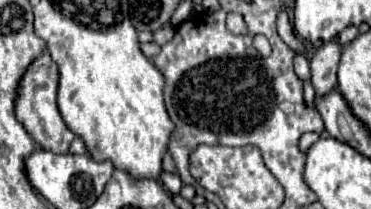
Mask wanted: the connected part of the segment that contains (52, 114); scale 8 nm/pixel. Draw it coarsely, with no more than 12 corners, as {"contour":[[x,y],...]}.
{"contour":[[50,54],[18,84],[16,118],[42,148],[64,154],[76,134],[56,106]]}

